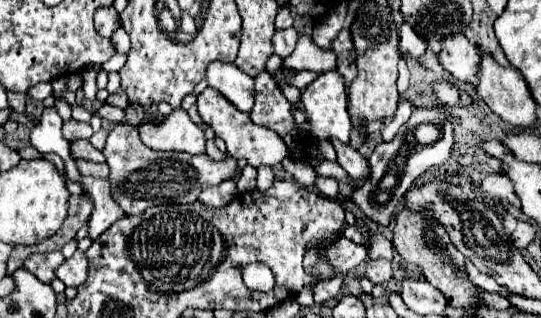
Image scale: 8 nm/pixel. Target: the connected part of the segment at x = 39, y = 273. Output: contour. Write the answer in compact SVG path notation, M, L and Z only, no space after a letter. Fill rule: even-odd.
M33 253L29 259L25 259L25 269L31 271L39 281L51 283L55 279L55 269L65 261L63 253Z

